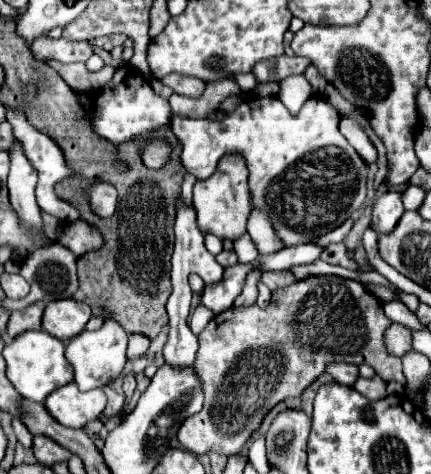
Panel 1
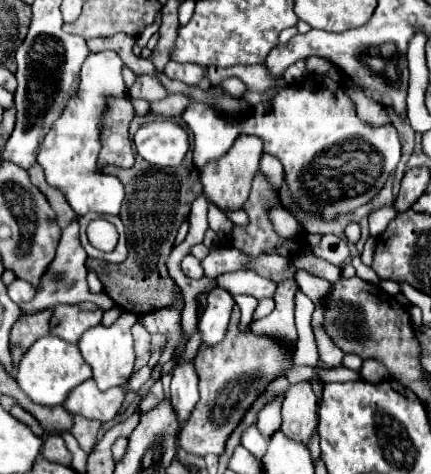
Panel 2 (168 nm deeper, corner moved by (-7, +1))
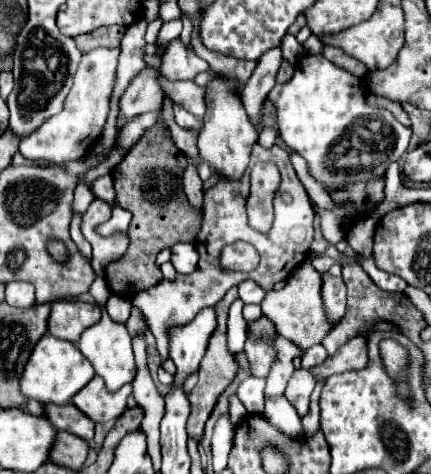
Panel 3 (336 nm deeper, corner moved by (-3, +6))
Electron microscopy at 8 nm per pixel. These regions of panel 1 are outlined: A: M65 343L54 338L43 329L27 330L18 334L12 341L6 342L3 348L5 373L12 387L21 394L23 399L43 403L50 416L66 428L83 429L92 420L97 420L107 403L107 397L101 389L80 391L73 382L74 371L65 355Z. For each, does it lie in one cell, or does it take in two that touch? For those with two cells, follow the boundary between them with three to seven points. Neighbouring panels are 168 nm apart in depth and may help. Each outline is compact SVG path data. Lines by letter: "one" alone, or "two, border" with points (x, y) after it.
A: two, border (72, 381), (54, 389), (43, 402)

